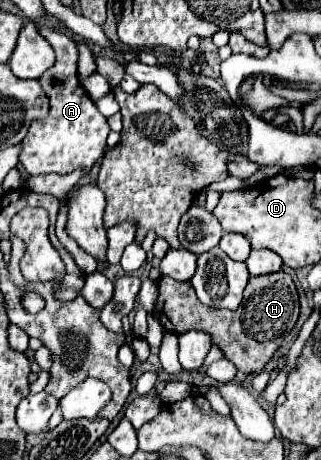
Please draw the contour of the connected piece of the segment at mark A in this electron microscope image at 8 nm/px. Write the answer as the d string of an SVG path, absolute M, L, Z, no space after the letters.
M42 26L40 34L52 44L56 50L56 64L42 74L40 82L44 92L50 98L50 114L46 120L32 122L32 128L24 142L20 142L20 164L28 174L70 174L74 170L82 170L88 174L96 162L106 154L106 138L110 134L110 126L106 116L102 116L92 102L92 98L84 92L78 80L78 48L76 42L66 34L52 28Z

